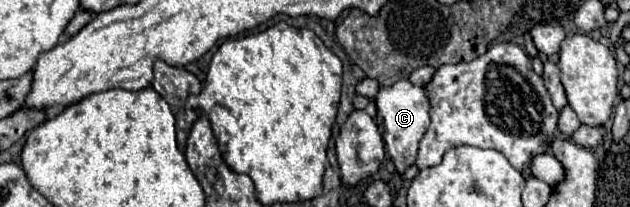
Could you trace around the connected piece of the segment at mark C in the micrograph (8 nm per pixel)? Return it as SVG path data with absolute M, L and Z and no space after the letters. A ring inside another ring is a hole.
M403 79L391 87L383 87L379 91L375 103L377 103L377 125L381 127L385 147L389 151L397 171L403 173L407 167L411 167L415 163L419 141L429 127L429 99L427 99L423 87L417 87L411 81Z

